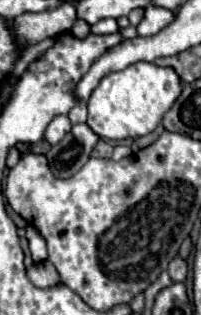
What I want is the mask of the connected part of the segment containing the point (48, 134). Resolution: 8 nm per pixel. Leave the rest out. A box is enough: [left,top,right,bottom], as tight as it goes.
[45,116,71,144]

